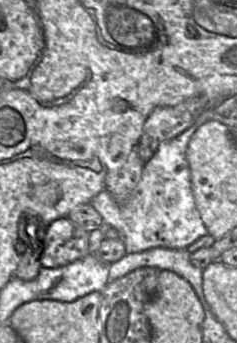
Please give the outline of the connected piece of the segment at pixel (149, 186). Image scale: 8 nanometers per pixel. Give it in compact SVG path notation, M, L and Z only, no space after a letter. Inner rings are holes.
M199 117L178 136L161 142L152 158L145 163L141 178L125 204L118 204L106 189L90 201L90 204L101 215L103 223L117 230L118 238L124 242L127 254L139 253L156 247L186 249L192 253L201 247L211 246L213 238L208 234L196 207L191 187L189 164L186 158L188 142L198 127Z

